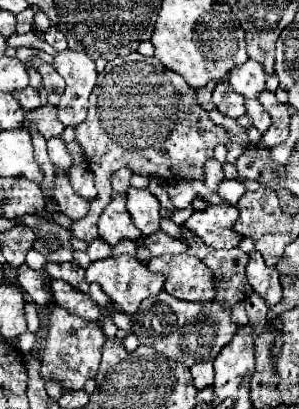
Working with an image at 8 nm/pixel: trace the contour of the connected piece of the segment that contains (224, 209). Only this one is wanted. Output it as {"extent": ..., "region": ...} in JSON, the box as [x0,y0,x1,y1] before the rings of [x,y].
{"extent":[185,205,241,249],"region":[[[207,205],[203,211],[195,211],[187,221],[185,227],[191,229],[203,243],[217,247],[217,249],[231,249],[237,247],[241,237],[235,233],[233,223],[237,221],[239,213],[235,207],[223,205]]]}

